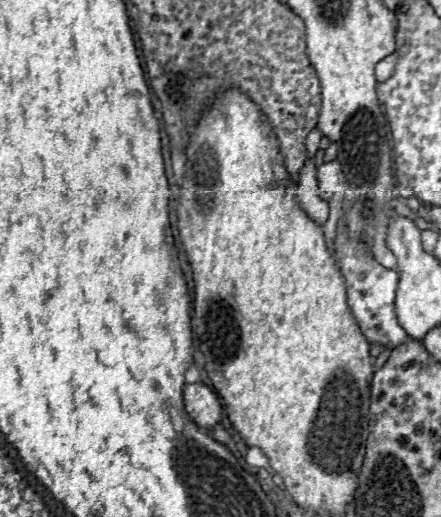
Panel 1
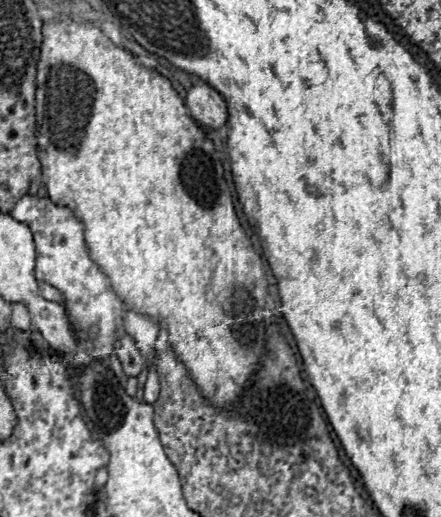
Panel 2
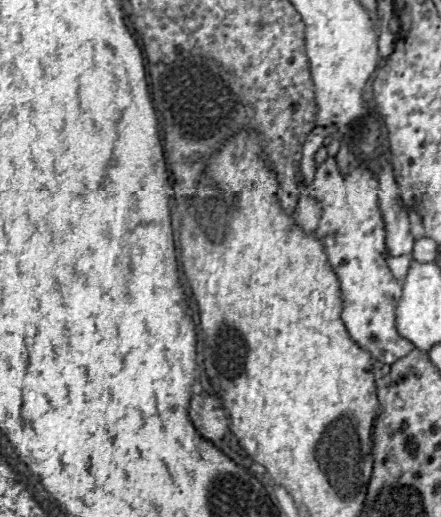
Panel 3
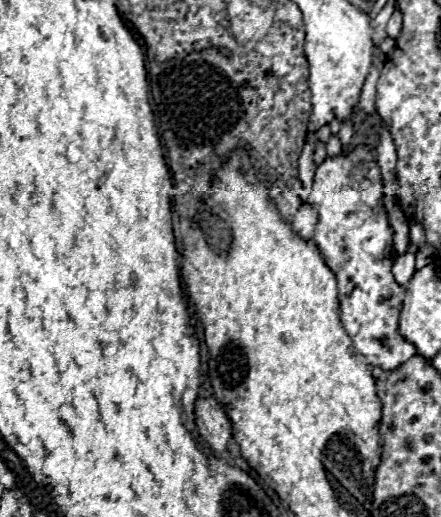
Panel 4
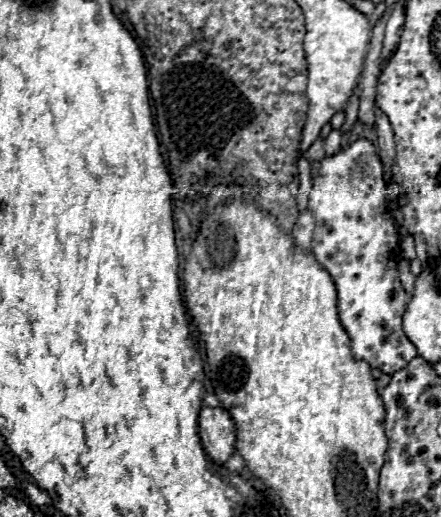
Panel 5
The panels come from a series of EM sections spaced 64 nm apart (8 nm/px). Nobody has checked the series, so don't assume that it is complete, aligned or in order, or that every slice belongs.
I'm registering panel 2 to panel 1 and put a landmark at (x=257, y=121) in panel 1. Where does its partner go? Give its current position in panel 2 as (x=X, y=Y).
(x=211, y=399)

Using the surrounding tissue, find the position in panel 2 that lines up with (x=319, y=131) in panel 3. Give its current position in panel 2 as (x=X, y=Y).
(x=149, y=402)

